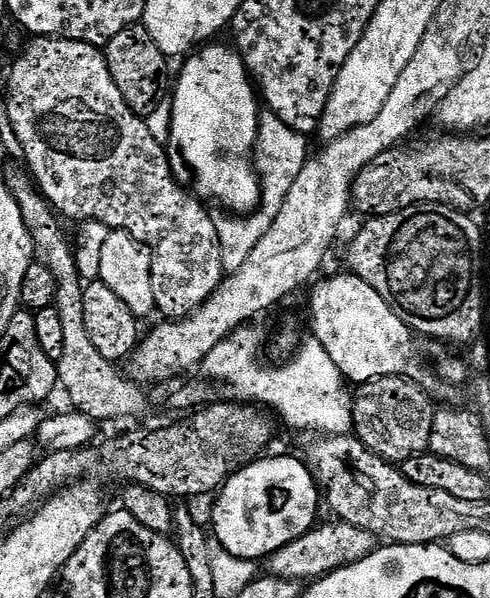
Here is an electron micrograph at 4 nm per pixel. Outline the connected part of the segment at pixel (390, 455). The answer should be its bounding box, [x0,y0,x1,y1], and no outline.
[354,376,437,466]

